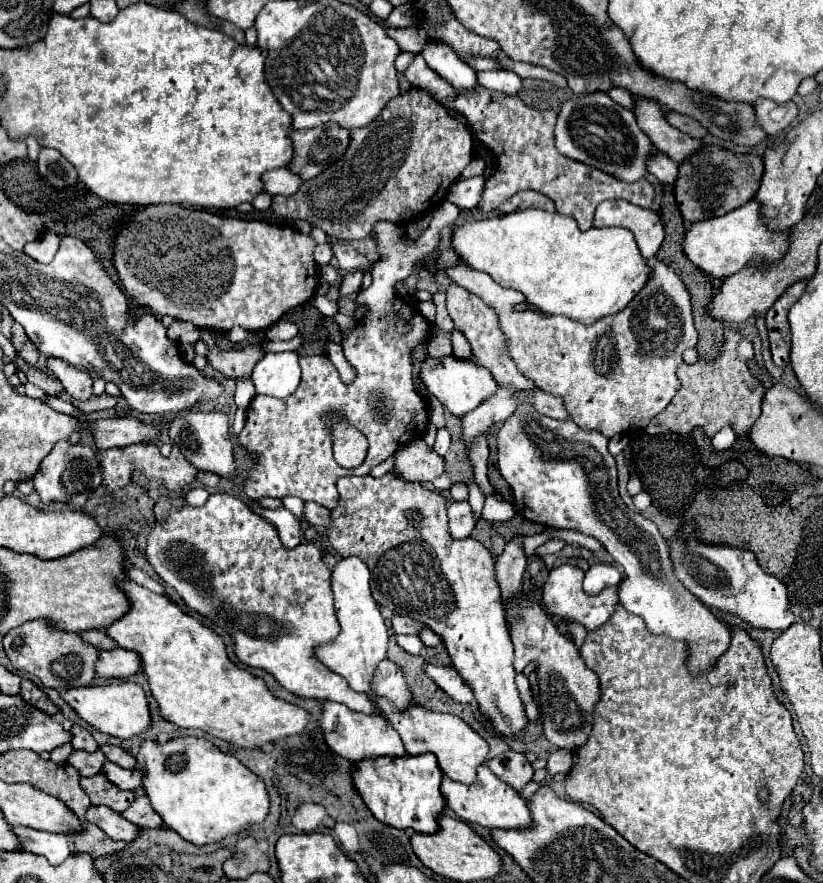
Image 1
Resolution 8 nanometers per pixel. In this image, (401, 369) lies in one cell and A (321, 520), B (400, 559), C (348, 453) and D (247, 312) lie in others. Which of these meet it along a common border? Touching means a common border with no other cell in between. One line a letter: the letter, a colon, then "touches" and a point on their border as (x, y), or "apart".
A: touches (319, 504)
B: touches (337, 486)
C: touches (332, 443)
D: apart

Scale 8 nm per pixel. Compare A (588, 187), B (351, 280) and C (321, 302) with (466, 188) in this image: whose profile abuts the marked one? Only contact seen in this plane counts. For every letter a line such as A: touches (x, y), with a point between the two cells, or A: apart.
A: touches (482, 192)
B: apart
C: apart

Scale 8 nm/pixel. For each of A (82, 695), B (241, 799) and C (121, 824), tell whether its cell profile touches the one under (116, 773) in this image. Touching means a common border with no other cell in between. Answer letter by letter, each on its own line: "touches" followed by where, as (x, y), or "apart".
A: apart
B: touches (142, 775)
C: apart

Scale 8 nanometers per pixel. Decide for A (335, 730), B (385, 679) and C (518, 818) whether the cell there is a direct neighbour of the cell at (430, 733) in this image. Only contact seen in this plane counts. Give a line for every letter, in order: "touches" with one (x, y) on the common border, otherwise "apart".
A: touches (396, 731)
B: touches (394, 704)
C: touches (462, 782)

